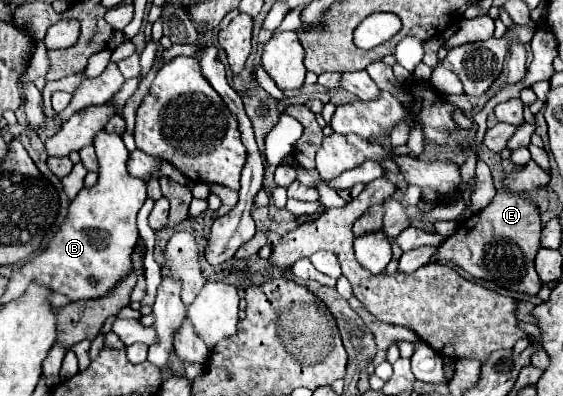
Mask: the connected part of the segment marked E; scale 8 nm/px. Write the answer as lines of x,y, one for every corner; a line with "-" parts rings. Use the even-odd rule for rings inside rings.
501,191
483,211
465,219
465,225
461,221
457,233
447,237
437,247
437,253
429,261
435,263
439,259
455,259
455,263
461,265
461,269
473,277
495,281
505,289
535,295
541,289
541,281
539,275
535,273
533,263
539,247
541,247
541,221
537,205
523,195

